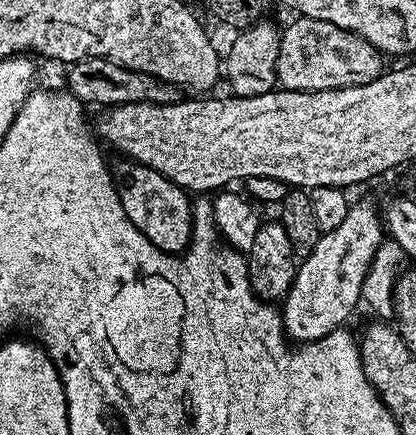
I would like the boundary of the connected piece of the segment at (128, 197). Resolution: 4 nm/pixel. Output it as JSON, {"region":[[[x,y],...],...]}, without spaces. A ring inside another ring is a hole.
{"region":[[[123,159],[119,166],[114,166],[113,180],[129,223],[133,223],[133,227],[137,227],[137,231],[141,231],[141,235],[145,235],[145,239],[149,239],[149,243],[153,243],[153,247],[162,253],[182,254],[191,243],[193,201],[187,198],[183,190],[186,188],[180,182],[170,181],[152,167],[130,159]]]}

